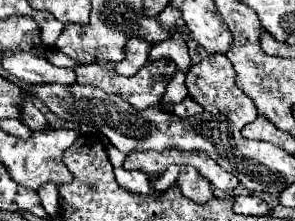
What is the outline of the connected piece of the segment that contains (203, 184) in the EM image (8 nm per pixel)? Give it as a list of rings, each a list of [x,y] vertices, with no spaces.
[[[188,165],[180,167],[178,185],[180,185],[184,196],[194,199],[194,203],[204,205],[214,199],[214,195],[210,195],[210,183],[194,167],[188,167]]]

